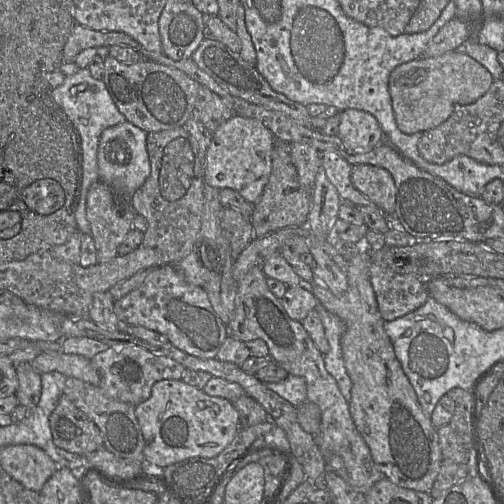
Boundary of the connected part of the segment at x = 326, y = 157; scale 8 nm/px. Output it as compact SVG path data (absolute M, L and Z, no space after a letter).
M332 150L320 153L321 167L328 180L336 188L342 201L356 206L375 206L366 196L359 192L351 182L352 165Z

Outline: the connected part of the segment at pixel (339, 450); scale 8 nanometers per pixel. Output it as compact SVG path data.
M254 266L237 282L234 313L227 324L228 335L242 341L264 340L272 360L289 375L305 379L307 400L317 404L321 410L320 430L314 437L326 463L330 456L339 456L348 472L348 483L361 493L366 493L385 476L376 468L369 447L353 422L349 403L325 368L324 354L316 347L302 323L289 317L280 299L269 289L266 279L262 266Z

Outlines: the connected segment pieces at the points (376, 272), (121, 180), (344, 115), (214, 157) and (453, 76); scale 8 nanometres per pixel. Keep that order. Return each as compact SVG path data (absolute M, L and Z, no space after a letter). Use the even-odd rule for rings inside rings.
M373 262L370 282L384 321L392 321L415 311L430 297L423 278L414 274L398 274Z
M125 121L121 124L104 129L100 135L97 152L99 180L106 183L120 197L127 197L129 201L136 190L144 184L151 171L146 147L147 134L147 132L132 123Z
M346 109L339 112L339 118L337 135L350 150L371 150L385 140L379 122L368 112Z
M235 114L212 134L205 157L204 182L218 190L233 189L255 204L270 177L274 147L274 135L260 121Z
M451 51L438 57L421 57L397 66L389 77L389 93L396 123L405 134L423 133L445 122L458 106L466 106L482 97L494 82L491 73L465 53Z

